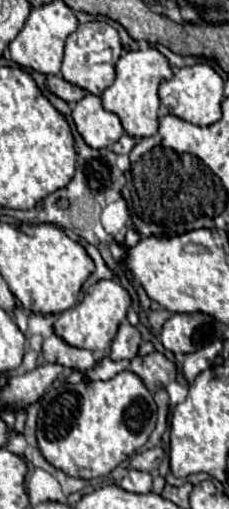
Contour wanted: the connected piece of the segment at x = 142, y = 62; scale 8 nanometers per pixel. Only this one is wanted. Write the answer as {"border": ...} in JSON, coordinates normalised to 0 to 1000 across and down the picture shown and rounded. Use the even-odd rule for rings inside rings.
{"border":[[[681,94],[550,102],[507,122],[507,153],[454,177],[445,208],[524,232],[533,251],[559,267],[594,275],[672,267],[672,259],[690,255],[690,208],[699,208],[690,169],[707,157],[734,157],[742,149],[751,149],[751,134]]]}

